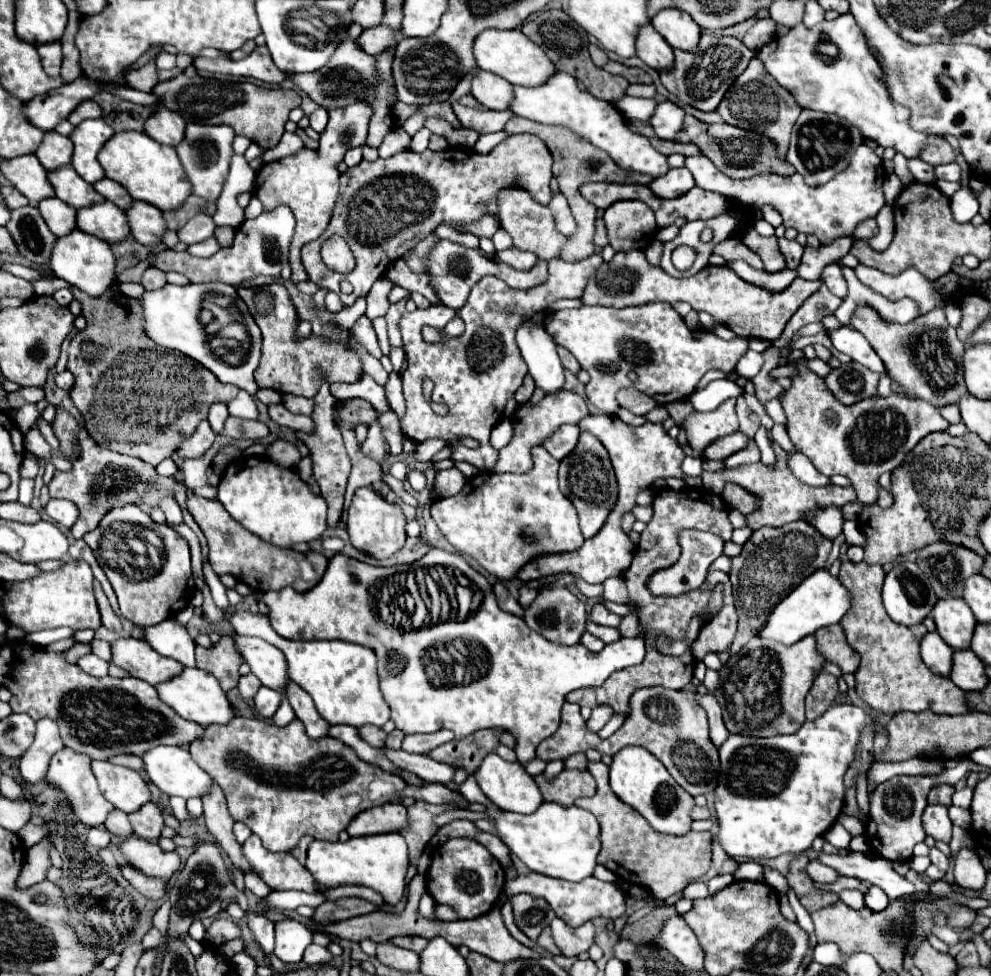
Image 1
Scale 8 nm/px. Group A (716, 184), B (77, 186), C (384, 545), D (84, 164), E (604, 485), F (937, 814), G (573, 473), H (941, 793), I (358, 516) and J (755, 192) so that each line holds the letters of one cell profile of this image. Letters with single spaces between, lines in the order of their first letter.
A J
B
C I
D
E G
F
H

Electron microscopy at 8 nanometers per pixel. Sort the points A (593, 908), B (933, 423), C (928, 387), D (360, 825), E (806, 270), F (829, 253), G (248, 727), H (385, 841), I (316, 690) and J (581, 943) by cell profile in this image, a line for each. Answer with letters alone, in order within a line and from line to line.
A
B
C
D
E F
G
H
I
J

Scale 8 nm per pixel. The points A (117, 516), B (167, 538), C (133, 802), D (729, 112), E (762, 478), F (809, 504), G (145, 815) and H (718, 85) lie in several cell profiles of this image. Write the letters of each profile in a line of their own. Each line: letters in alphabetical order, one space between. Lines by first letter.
A B
C
D
E F
G
H

